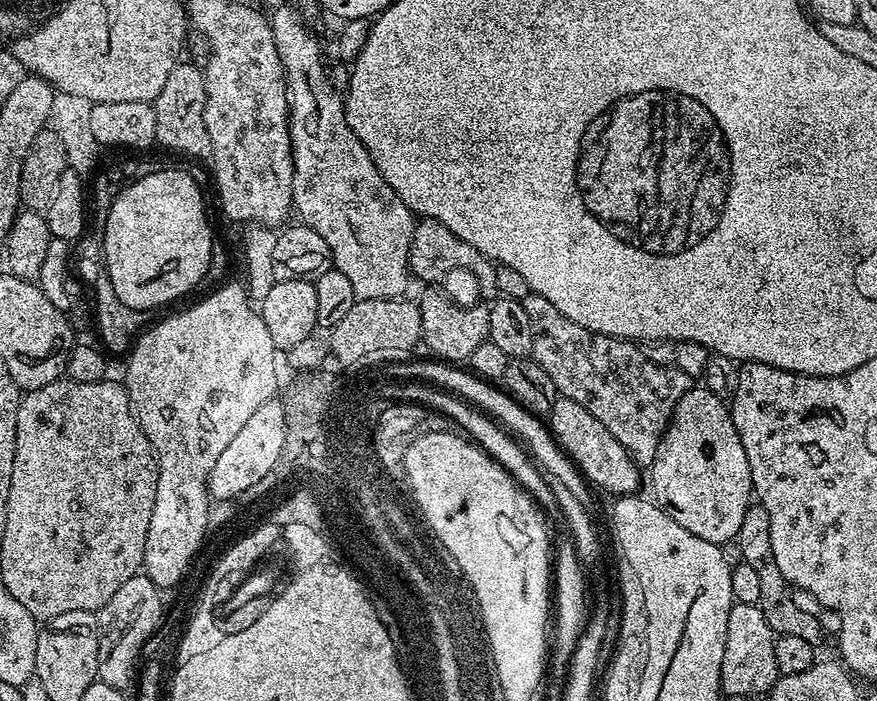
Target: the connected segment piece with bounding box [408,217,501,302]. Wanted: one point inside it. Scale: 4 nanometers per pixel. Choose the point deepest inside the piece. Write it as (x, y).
(435, 251)

